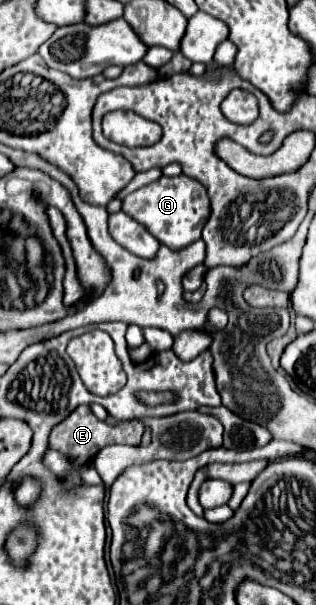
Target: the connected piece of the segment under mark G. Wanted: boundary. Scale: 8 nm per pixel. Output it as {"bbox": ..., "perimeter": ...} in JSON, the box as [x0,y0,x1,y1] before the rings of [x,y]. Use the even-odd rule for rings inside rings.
{"bbox":[122,174,210,248],"perimeter":[[[184,174],[176,178],[162,176],[154,184],[148,184],[124,198],[122,210],[130,214],[134,220],[144,224],[152,236],[160,240],[160,244],[166,244],[168,248],[186,248],[194,240],[200,238],[202,228],[210,216],[210,198],[206,194],[206,188]]]}

